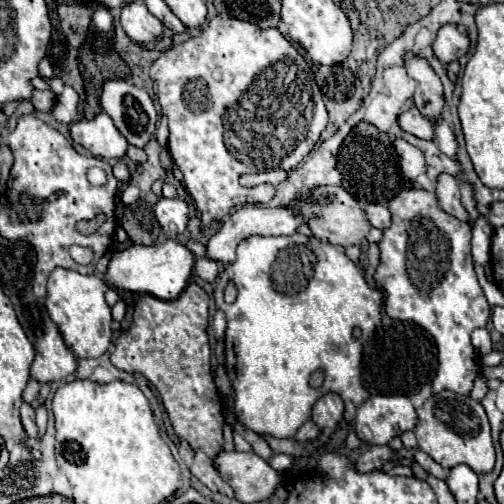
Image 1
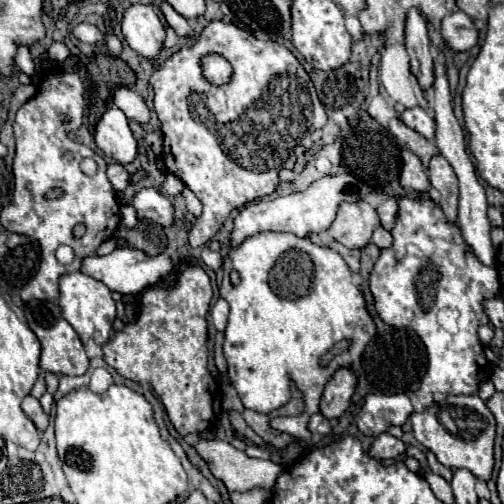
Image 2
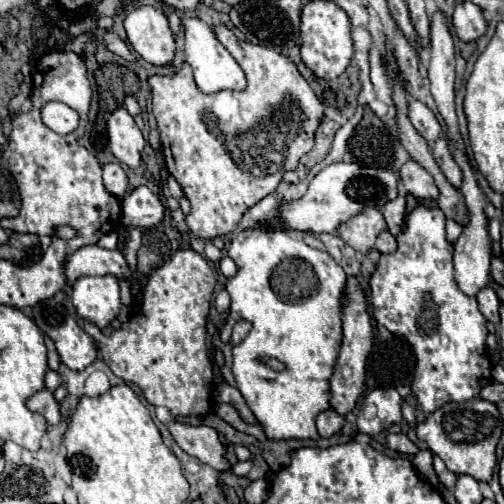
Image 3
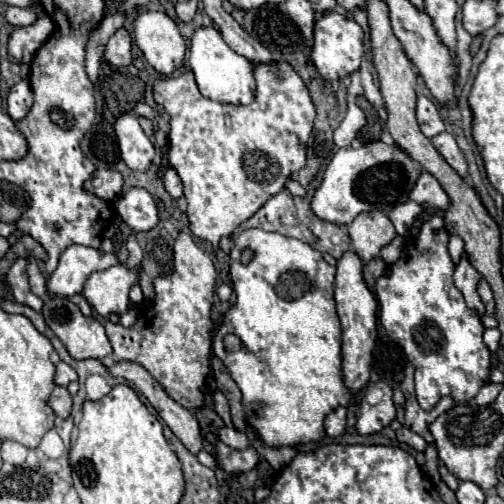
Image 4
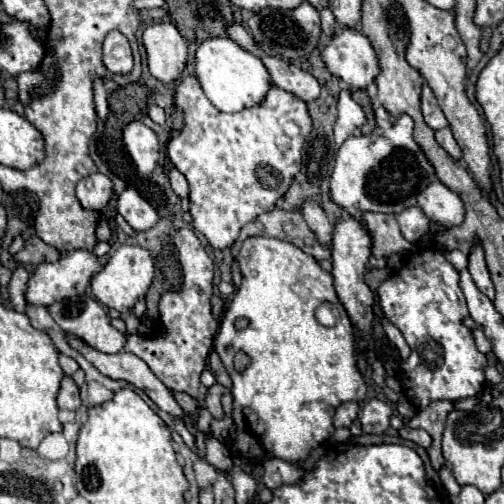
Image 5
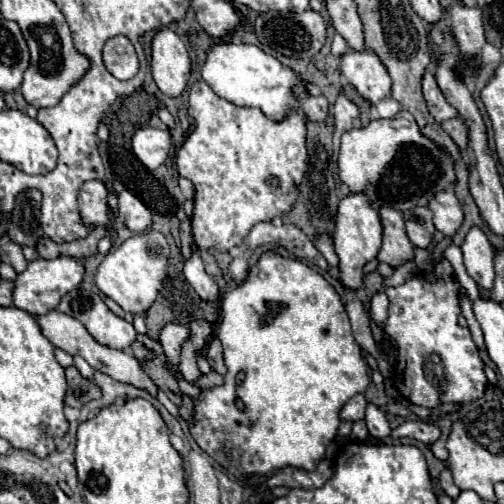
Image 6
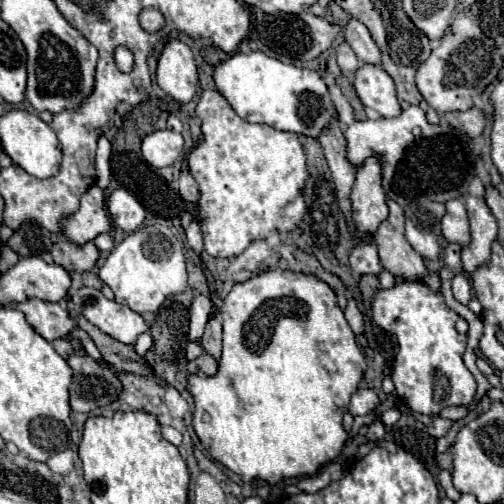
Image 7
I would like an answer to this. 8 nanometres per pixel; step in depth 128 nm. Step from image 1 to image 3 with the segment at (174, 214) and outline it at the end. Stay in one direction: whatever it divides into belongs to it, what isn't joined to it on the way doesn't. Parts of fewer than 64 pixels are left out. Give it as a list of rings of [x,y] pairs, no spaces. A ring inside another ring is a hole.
[[[138,186],[136,190],[130,192],[128,198],[122,198],[124,226],[150,228],[162,222],[162,218],[164,218],[164,206],[148,186]]]

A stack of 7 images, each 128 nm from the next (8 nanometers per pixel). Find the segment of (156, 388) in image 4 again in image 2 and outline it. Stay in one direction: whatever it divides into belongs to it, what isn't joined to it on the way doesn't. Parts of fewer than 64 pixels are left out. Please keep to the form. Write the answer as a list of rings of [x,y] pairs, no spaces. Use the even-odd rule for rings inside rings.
[[[200,438],[196,444],[194,444],[194,450],[200,454],[202,460],[206,460],[206,464],[210,466],[210,472],[220,478],[226,488],[230,492],[246,492],[246,490],[252,490],[252,488],[272,488],[278,474],[282,472],[282,466],[280,464],[274,464],[270,460],[258,460],[258,458],[248,458],[244,452],[236,450],[232,444],[224,442],[224,440],[218,440],[218,438]]]

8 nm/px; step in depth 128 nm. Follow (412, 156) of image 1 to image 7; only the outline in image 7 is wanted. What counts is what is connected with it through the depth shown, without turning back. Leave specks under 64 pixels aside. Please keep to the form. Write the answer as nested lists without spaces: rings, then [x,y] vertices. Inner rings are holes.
[[[460,200],[446,202],[446,216],[442,218],[442,234],[448,242],[456,242],[462,248],[468,246],[470,224],[468,224],[466,208]]]

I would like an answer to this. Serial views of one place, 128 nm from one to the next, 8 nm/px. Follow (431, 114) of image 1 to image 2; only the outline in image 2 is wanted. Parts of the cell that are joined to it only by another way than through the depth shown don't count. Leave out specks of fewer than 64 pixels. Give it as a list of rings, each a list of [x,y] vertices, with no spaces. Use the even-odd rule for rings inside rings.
[[[410,8],[406,18],[406,50],[410,56],[410,70],[424,90],[432,86],[434,54],[426,30],[426,18],[418,8]]]

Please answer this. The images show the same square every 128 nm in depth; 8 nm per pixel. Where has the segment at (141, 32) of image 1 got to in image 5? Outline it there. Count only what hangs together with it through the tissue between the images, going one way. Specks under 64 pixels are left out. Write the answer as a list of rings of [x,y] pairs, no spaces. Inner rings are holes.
[[[172,22],[150,24],[142,40],[148,52],[150,74],[164,84],[178,80],[186,68],[188,46],[176,26]]]

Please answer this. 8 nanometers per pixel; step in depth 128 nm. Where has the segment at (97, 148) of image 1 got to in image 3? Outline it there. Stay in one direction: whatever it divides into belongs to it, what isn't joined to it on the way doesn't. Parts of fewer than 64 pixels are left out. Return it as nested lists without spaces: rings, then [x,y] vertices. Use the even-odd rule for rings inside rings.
[[[118,108],[112,112],[108,120],[108,148],[110,152],[126,166],[136,168],[142,162],[146,140],[140,128],[134,124],[134,118],[126,112],[126,108]]]

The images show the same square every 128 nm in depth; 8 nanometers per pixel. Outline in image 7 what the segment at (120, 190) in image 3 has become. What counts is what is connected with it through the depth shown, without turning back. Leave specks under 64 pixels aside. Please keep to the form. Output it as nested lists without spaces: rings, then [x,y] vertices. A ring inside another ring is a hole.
[[[96,184],[90,186],[88,192],[82,196],[78,210],[64,216],[60,226],[64,236],[76,246],[84,246],[86,242],[92,242],[98,234],[108,232],[110,220],[106,214],[104,192]]]

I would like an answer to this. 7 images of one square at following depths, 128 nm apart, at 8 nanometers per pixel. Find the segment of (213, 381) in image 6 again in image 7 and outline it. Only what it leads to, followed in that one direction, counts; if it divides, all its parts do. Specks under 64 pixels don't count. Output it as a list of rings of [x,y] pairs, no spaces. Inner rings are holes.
[[[206,352],[188,362],[188,372],[192,372],[192,374],[202,372],[202,374],[212,376],[212,374],[216,374],[216,368],[218,368],[218,362],[210,354],[206,354]]]

